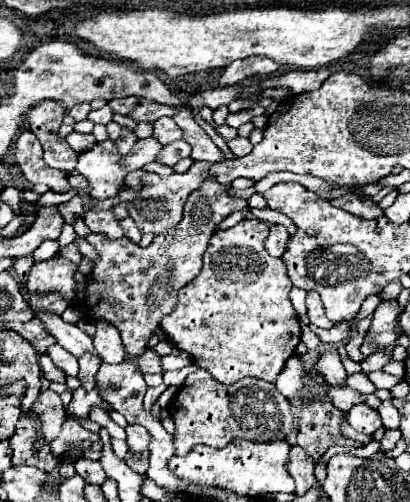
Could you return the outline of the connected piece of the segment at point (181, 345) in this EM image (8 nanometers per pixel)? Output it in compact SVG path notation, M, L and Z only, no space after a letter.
M243 218L231 228L216 231L203 255L200 274L179 290L179 300L173 312L159 322L167 340L175 348L187 352L193 364L207 370L211 378L221 384L233 384L245 376L275 382L277 374L301 342L299 318L289 298L291 280L287 278L283 260L271 258L263 246L267 230L269 226L263 220Z

